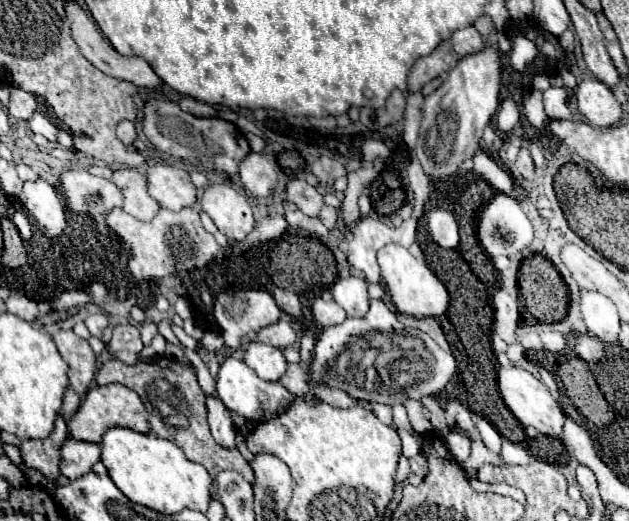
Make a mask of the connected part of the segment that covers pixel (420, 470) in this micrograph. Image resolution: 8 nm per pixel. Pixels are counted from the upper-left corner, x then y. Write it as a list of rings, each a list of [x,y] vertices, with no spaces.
[[[421,452],[418,455],[410,458],[410,468],[417,476],[425,476],[427,474],[427,460]]]

